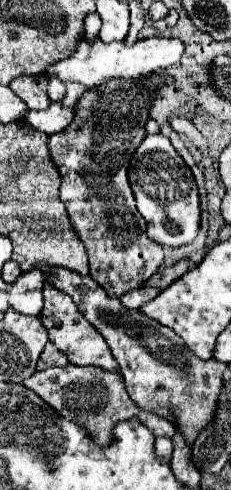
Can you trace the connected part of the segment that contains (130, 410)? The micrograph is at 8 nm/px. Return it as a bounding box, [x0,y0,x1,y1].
[22,365,176,447]

